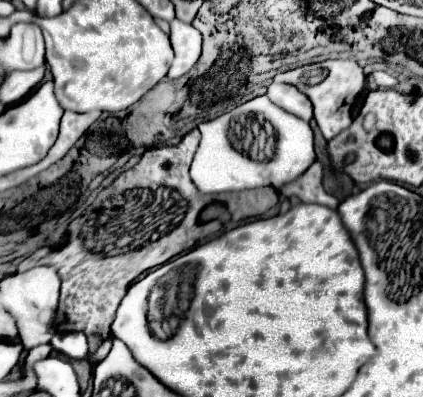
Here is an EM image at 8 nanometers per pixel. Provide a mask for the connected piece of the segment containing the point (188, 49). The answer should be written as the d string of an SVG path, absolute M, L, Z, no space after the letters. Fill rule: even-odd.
M182 20L170 22L170 42L174 48L174 60L168 72L168 78L180 78L184 76L198 60L200 46L202 46L202 34Z

